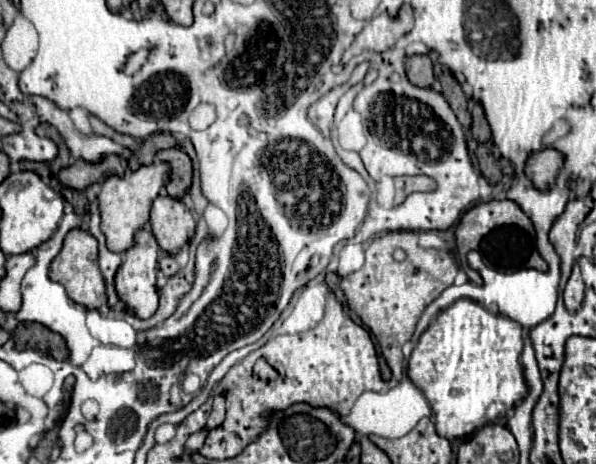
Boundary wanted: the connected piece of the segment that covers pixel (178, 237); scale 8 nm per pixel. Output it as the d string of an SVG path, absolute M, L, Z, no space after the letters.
M159 195L151 205L151 231L161 249L177 253L195 233L195 217L181 199Z

